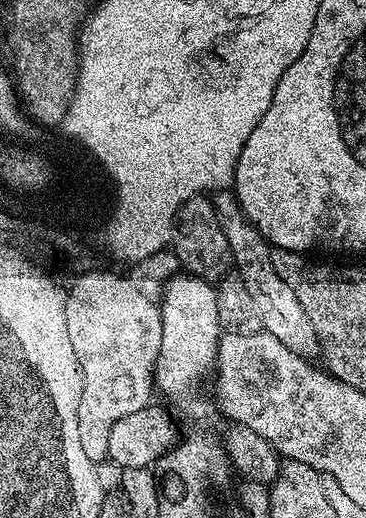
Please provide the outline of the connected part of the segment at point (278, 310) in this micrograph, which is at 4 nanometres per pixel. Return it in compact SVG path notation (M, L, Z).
M216 192L211 200L218 217L221 218L223 235L227 235L232 268L241 276L243 283L247 283L251 303L255 303L255 311L259 311L262 330L275 335L275 339L279 339L291 351L295 351L295 355L306 359L312 358L312 353L316 354L319 349L317 332L311 327L299 299L295 299L295 291L291 291L291 287L282 279L281 270L275 264L274 250L269 242L256 225L245 218L234 192Z

